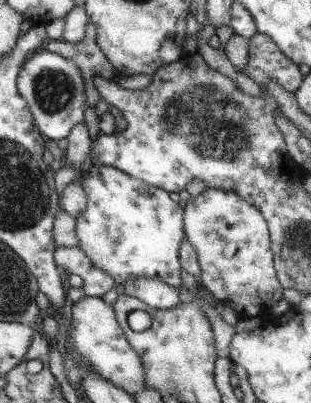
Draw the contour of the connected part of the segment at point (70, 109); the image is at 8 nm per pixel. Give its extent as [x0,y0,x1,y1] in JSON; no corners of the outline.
[17,49,87,138]

